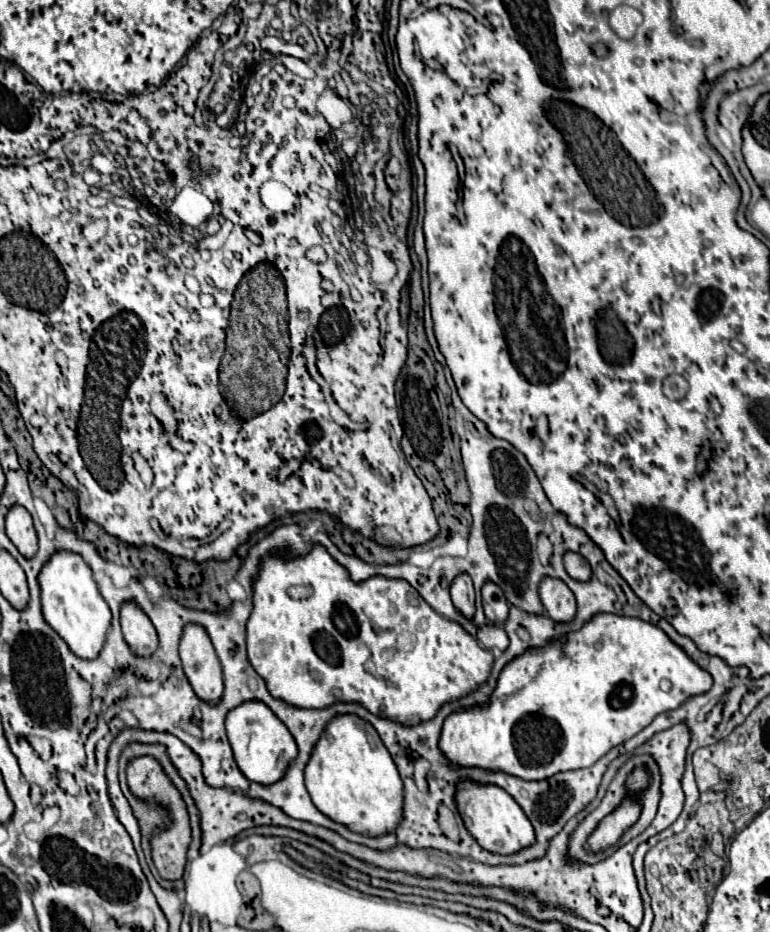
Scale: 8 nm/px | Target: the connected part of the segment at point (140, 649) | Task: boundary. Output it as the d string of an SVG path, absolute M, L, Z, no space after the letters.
M127 601L121 607L121 629L133 653L145 657L157 649L157 631L135 601Z

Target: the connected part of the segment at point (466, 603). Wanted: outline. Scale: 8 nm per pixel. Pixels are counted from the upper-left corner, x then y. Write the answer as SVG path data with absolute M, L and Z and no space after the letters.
M459 573L453 579L453 583L451 583L451 599L453 599L455 607L459 611L463 611L463 615L471 617L475 613L475 591L473 591L471 577L467 573Z

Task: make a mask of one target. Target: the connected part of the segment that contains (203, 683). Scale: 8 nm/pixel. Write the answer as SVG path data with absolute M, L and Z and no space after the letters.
M187 623L183 627L179 655L183 661L183 671L189 677L197 697L213 703L219 701L223 693L221 663L203 625Z

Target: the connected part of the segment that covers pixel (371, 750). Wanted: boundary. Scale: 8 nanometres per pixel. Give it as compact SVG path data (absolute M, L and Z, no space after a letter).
M339 713L329 719L311 751L303 775L315 807L351 831L375 837L393 831L401 821L403 783L397 767L379 733L357 715Z

